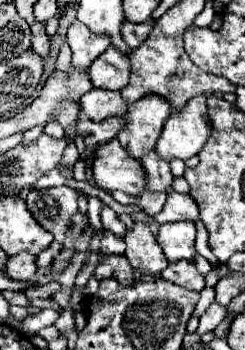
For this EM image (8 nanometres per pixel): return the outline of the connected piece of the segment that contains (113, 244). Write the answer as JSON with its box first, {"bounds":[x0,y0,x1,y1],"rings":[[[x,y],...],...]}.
{"bounds":[100,231,126,255],"rings":[[[106,231],[104,237],[102,237],[102,247],[100,251],[104,255],[124,255],[124,249],[126,249],[126,243],[122,237],[116,237],[114,233]]]}

